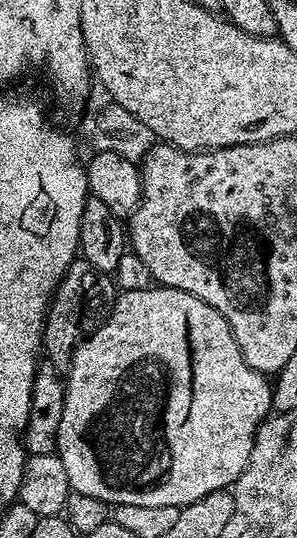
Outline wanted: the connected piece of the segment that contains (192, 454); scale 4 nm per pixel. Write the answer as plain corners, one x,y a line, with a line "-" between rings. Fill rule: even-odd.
161,286
122,292
115,299
110,315
103,320
102,325
76,346
70,371
64,376
64,383
64,414
60,414
57,456
64,464
73,491
86,494
89,498
103,500
109,506
176,506
181,510
187,504
196,502
208,494
229,489
240,478
244,466
248,466
254,435
257,434
263,420
272,412
271,381
244,362
240,346
236,346
236,338
226,319
216,310
212,310
212,306
200,302
200,298
184,290

